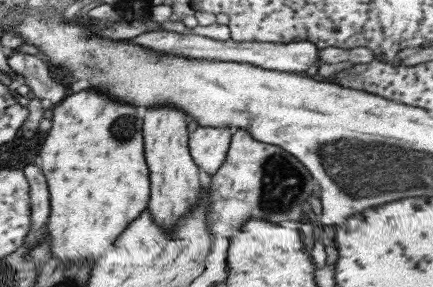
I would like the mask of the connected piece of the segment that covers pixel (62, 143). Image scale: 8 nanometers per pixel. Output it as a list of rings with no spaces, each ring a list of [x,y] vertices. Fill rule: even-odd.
[[[82,89],[77,94],[71,94],[66,96],[58,105],[52,109],[51,126],[50,130],[46,133],[46,140],[44,144],[40,146],[38,156],[40,156],[40,163],[38,164],[44,178],[46,178],[46,184],[48,184],[48,200],[50,200],[50,212],[48,215],[47,223],[45,224],[45,240],[50,244],[50,254],[64,266],[70,266],[70,264],[78,264],[82,260],[88,260],[88,258],[98,258],[105,250],[113,248],[114,240],[118,238],[118,234],[136,218],[140,216],[140,212],[146,208],[149,202],[149,178],[148,171],[146,170],[147,164],[144,164],[144,156],[142,156],[142,134],[140,134],[140,114],[132,114],[136,112],[134,106],[126,106],[126,104],[118,104],[118,102],[110,102],[108,98],[104,98],[101,93],[96,89]]]

